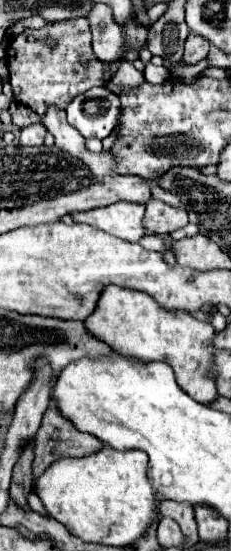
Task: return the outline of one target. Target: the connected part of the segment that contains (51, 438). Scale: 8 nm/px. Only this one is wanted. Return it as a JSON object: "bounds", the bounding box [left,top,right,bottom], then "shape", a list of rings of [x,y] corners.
{"bounds":[33,407,101,477],"shape":[[[49,407],[35,435],[33,475],[39,477],[53,461],[61,457],[87,457],[101,449],[101,441],[89,433],[81,433],[71,421],[61,417],[57,407]]]}

